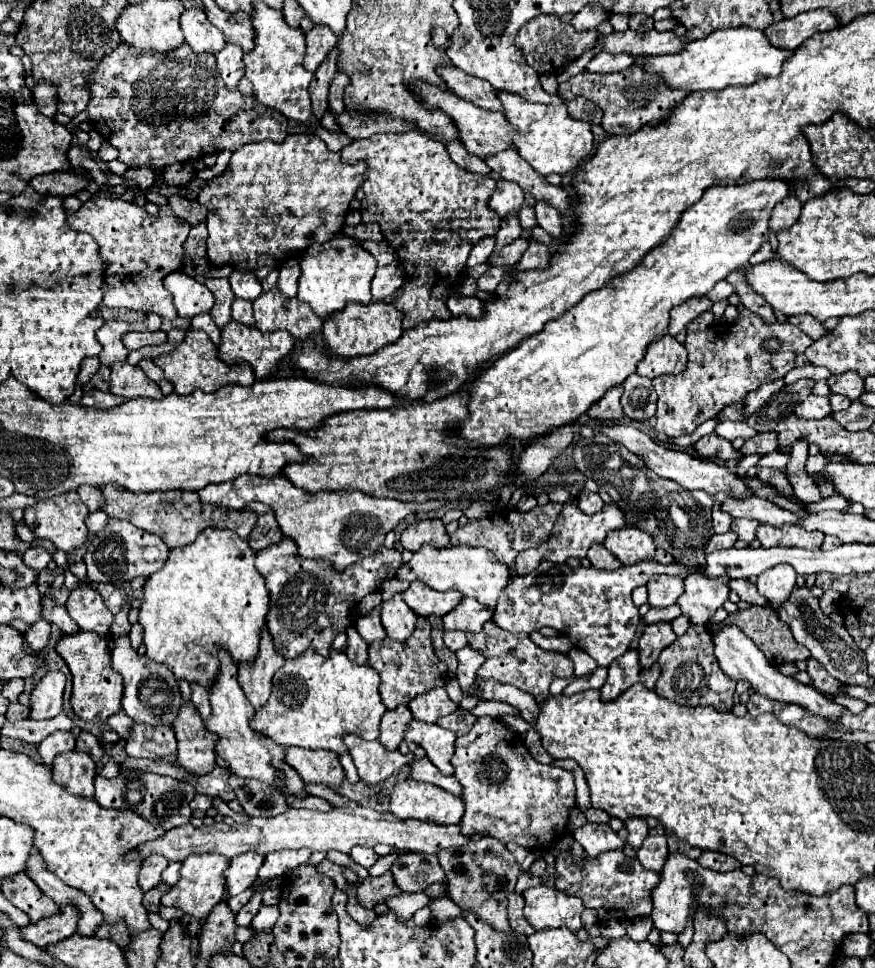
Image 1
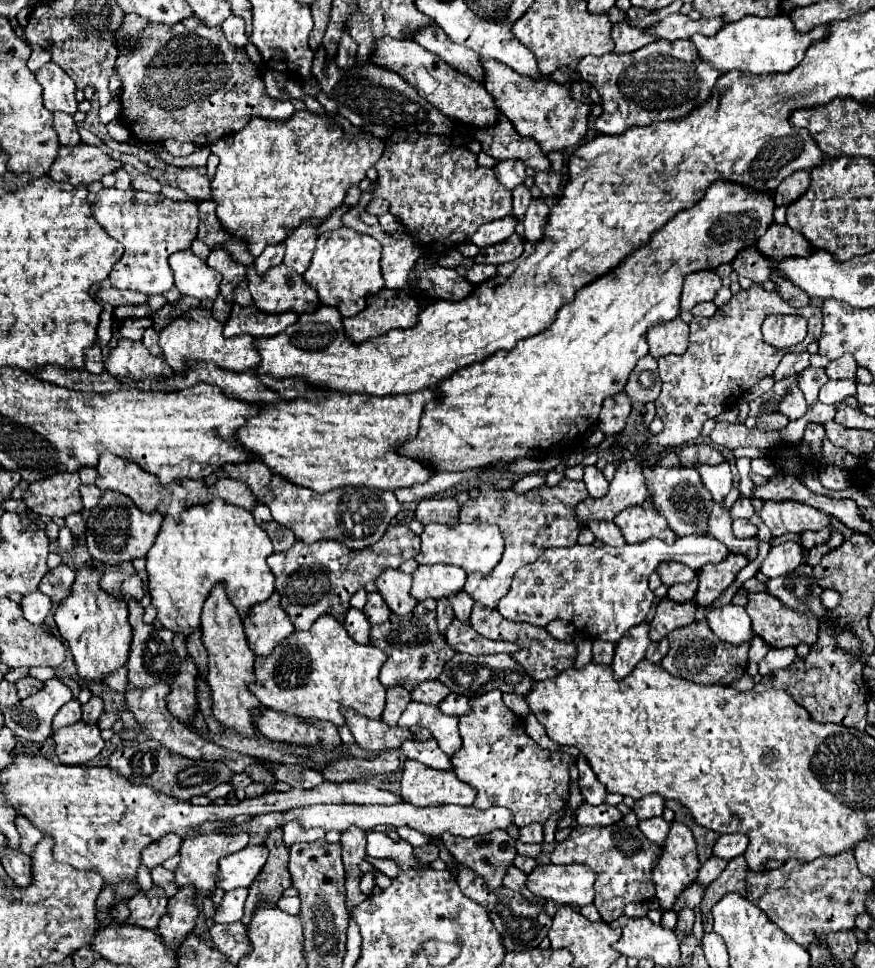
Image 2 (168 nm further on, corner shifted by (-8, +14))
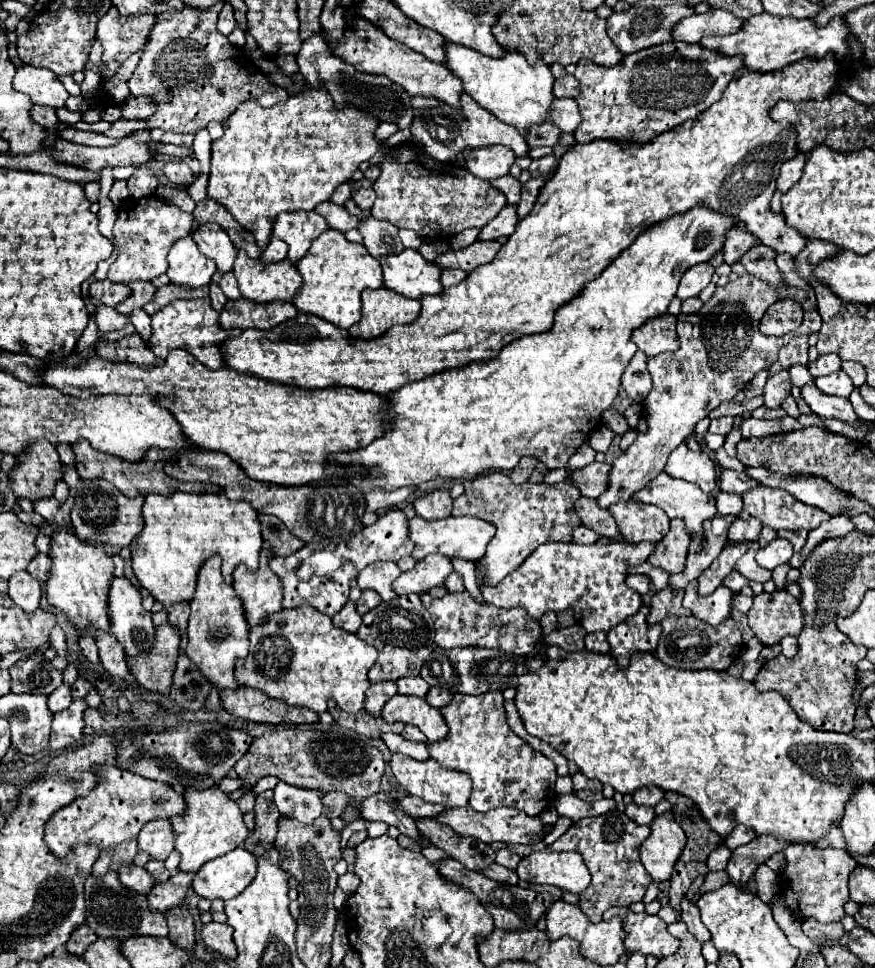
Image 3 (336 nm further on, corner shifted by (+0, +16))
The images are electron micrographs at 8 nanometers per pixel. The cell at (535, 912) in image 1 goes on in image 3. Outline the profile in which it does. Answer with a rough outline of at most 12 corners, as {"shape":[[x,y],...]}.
{"shape":[[531,852],[517,876],[581,894],[591,874],[577,852]]}

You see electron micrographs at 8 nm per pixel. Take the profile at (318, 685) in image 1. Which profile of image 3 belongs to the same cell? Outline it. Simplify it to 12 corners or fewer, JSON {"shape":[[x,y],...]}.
{"shape":[[309,604],[249,632],[237,682],[363,710],[377,650]]}

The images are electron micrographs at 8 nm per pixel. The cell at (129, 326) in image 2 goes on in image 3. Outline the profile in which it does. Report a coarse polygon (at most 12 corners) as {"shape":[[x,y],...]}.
{"shape":[[95,308],[95,324],[101,334],[121,330],[129,318],[115,308]]}

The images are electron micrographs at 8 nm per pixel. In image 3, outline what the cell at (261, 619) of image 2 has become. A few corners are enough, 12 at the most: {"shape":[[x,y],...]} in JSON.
{"shape":[[263,544],[257,572],[243,564],[233,588],[243,600],[249,626],[281,610],[283,588],[269,568]]}

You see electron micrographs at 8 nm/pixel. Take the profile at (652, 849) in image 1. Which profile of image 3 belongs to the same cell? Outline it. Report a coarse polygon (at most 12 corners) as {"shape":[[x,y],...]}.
{"shape":[[627,804],[625,814],[637,824],[649,826],[655,812],[651,806]]}

